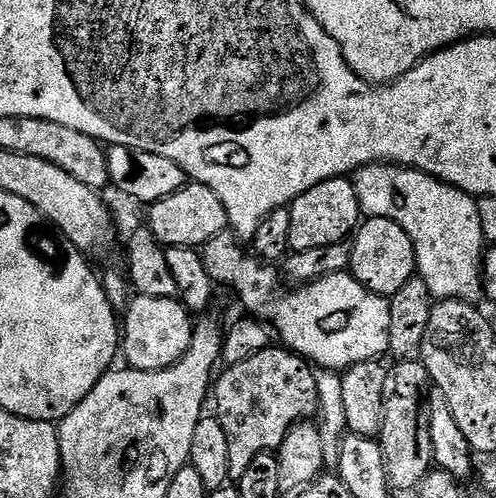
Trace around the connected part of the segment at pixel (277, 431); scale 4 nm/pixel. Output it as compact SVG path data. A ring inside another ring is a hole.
M269 346L219 373L214 384L214 415L222 422L230 445L229 481L238 482L260 452L276 452L295 424L311 421L317 415L319 396L313 369L309 361L287 348Z

